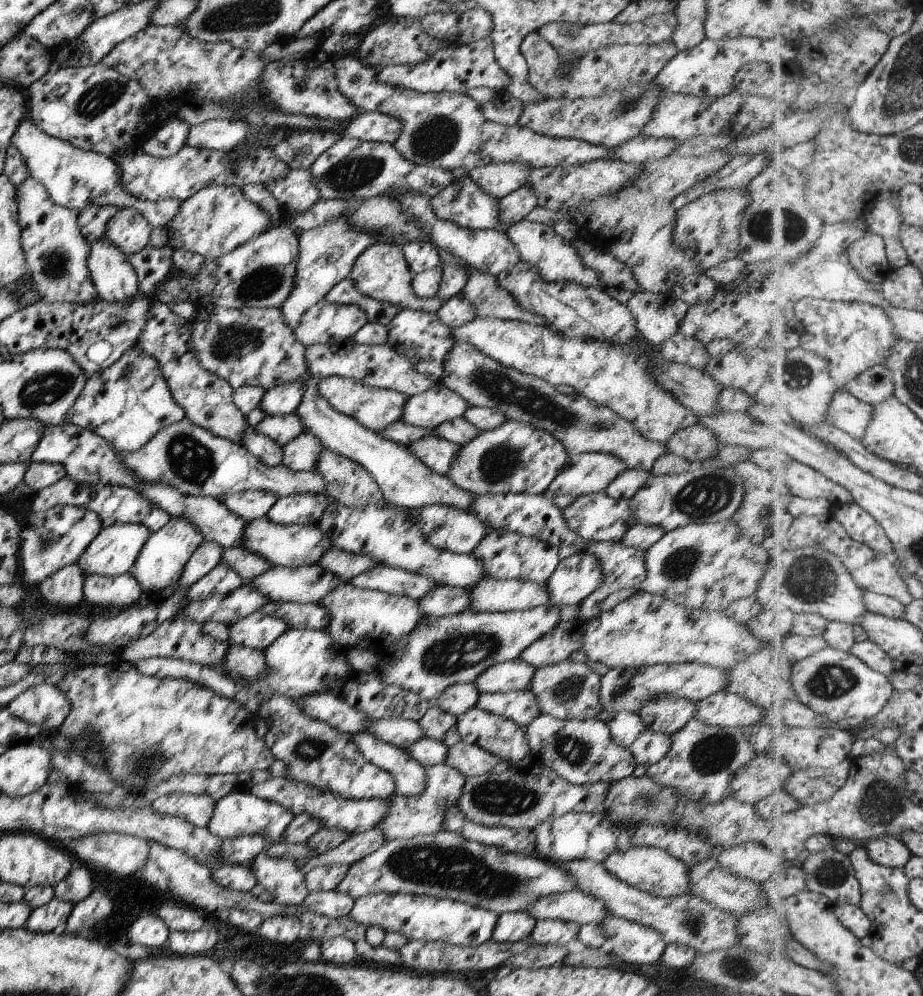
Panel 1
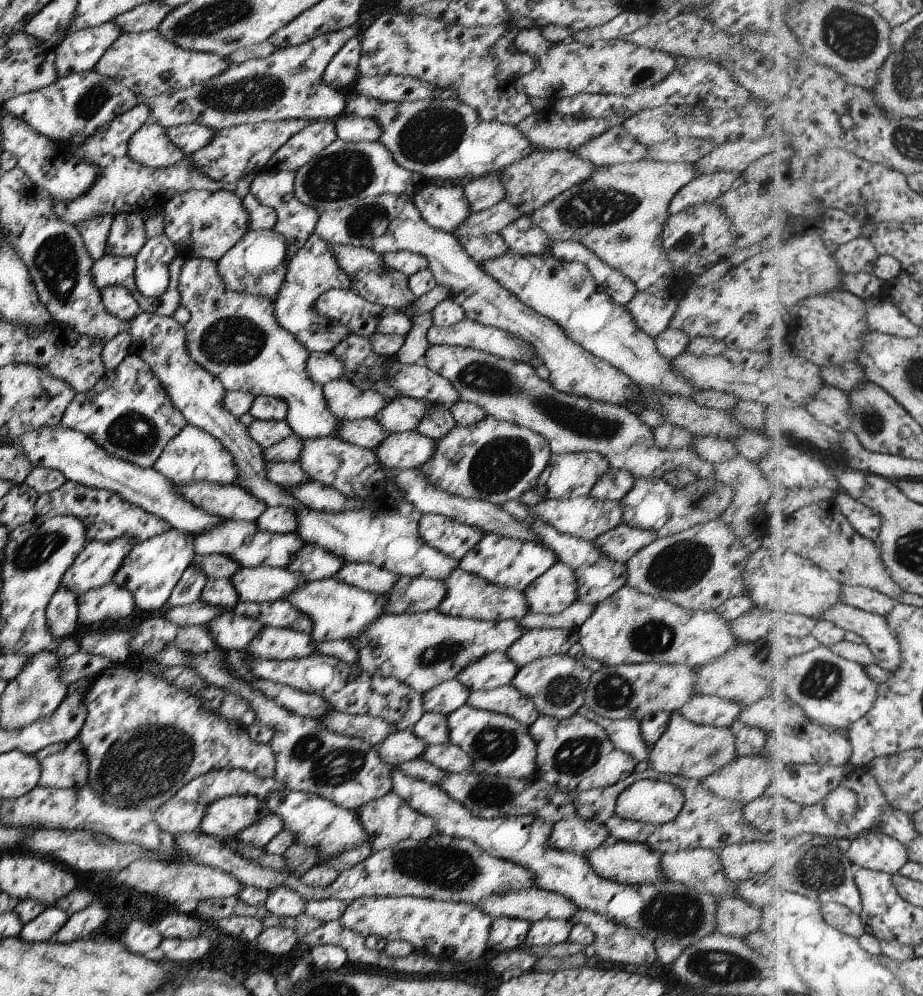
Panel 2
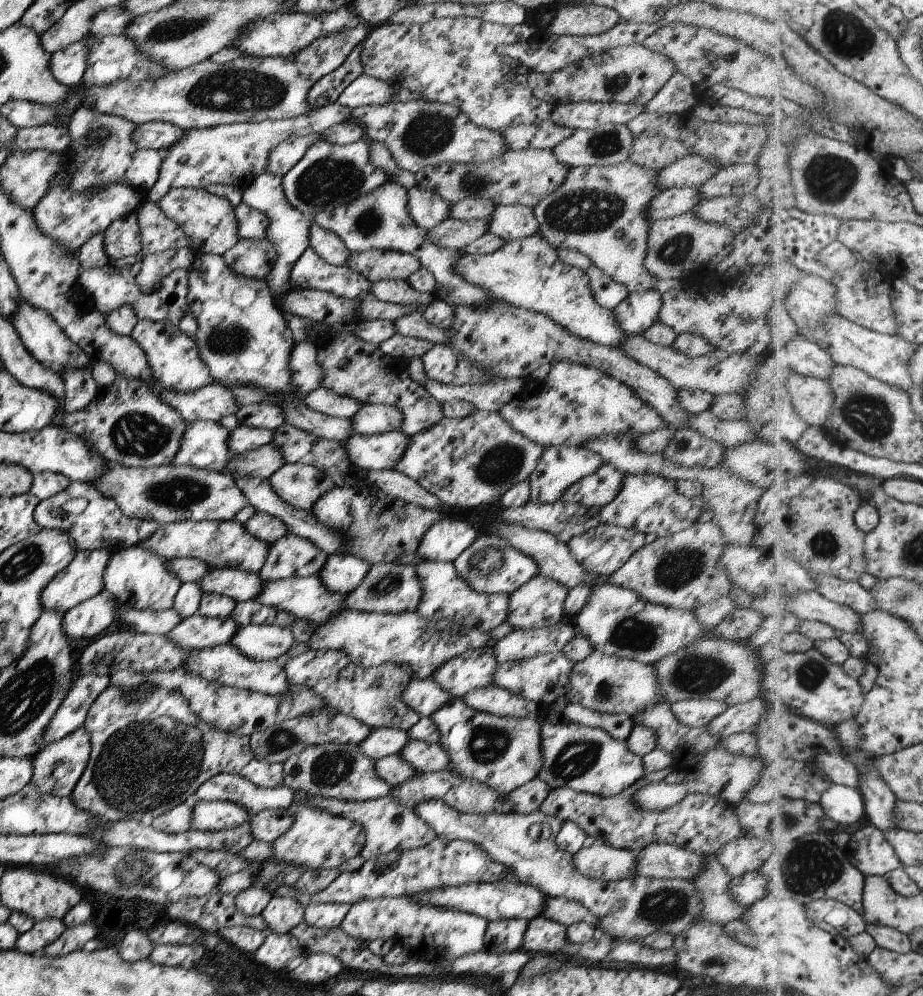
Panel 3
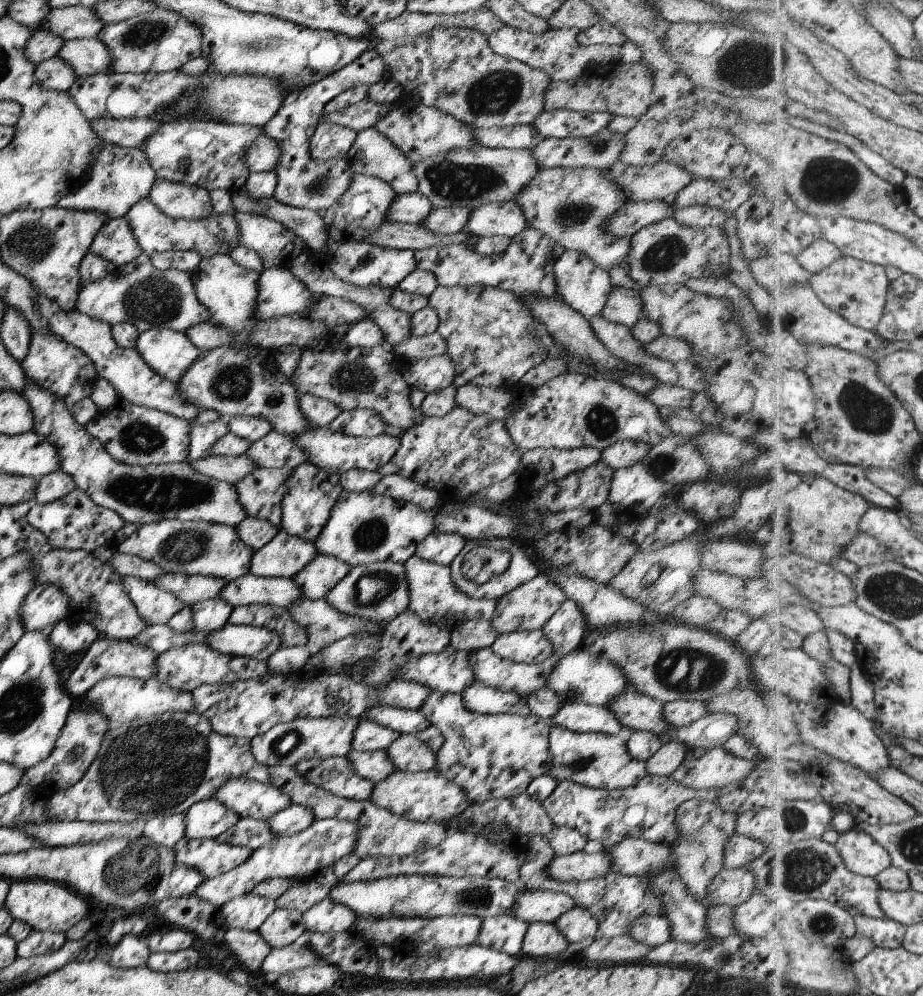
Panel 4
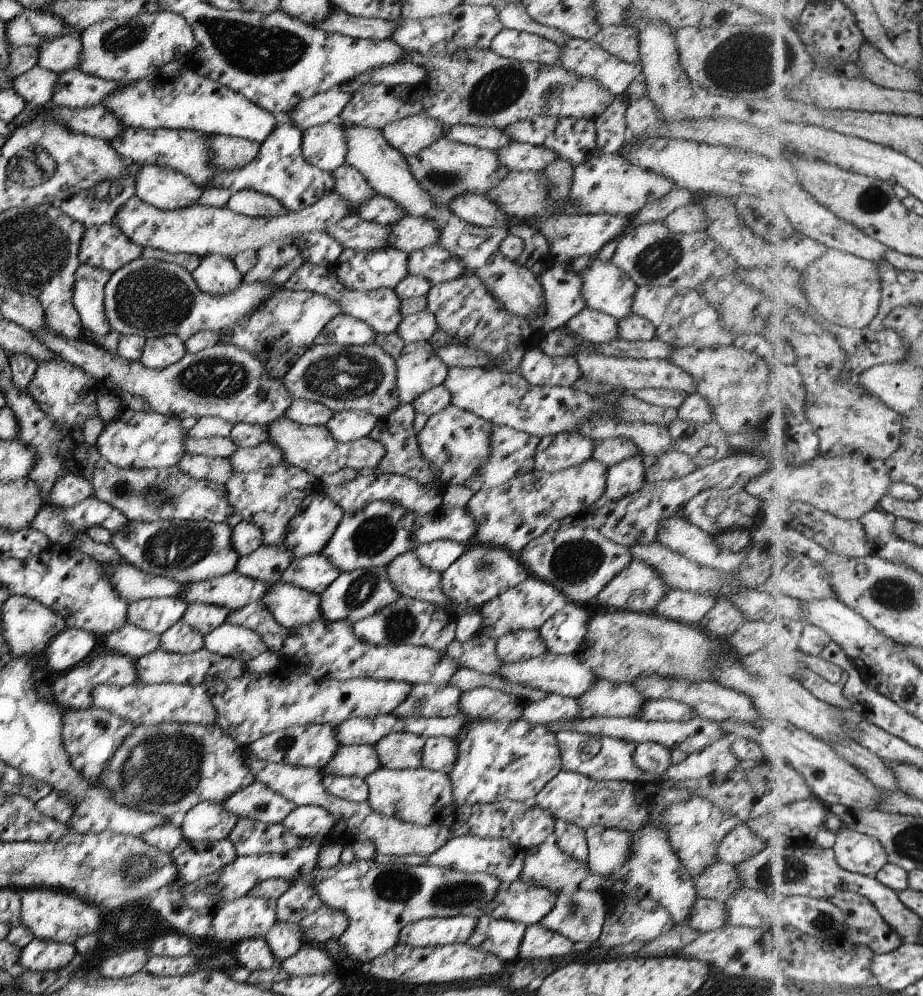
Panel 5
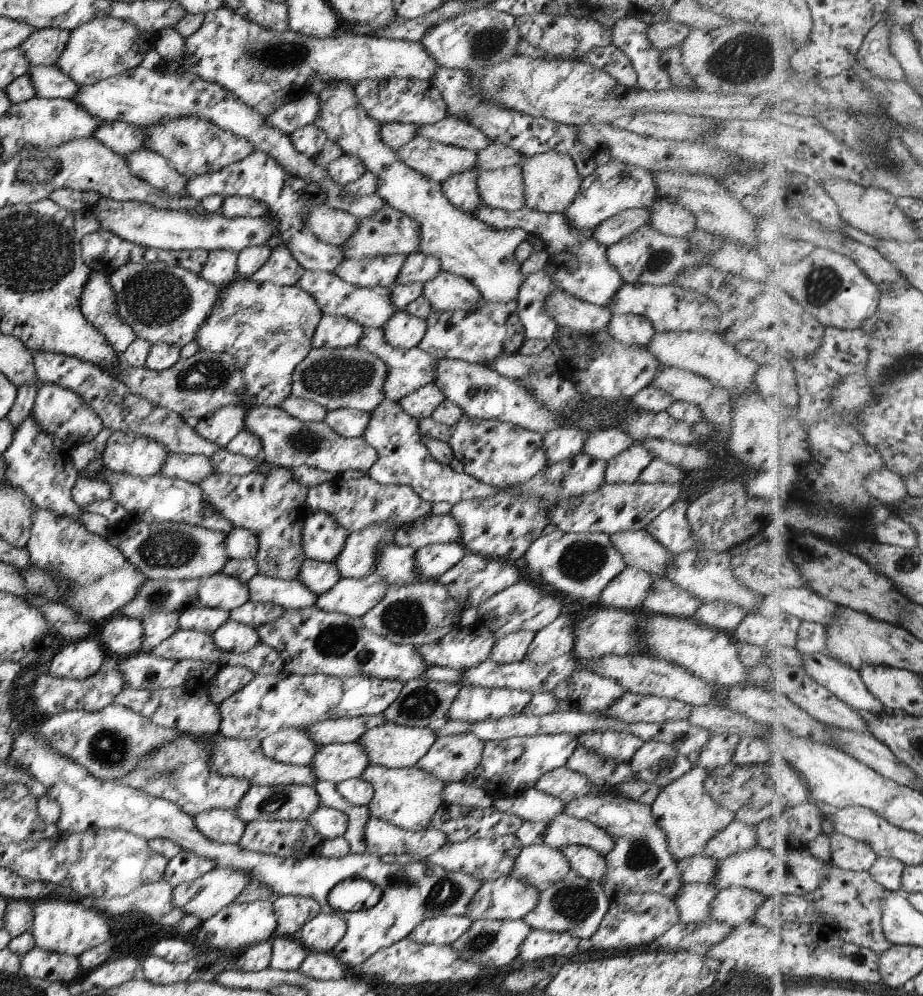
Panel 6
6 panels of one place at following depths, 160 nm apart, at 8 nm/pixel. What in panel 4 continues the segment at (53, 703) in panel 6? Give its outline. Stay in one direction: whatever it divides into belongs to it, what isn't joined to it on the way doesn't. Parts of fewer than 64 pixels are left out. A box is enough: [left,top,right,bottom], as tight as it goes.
[64,636,157,696]

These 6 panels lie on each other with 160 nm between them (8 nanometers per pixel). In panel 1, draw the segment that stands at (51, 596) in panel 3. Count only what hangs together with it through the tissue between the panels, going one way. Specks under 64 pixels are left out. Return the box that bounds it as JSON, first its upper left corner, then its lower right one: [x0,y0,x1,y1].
[76,524,151,576]

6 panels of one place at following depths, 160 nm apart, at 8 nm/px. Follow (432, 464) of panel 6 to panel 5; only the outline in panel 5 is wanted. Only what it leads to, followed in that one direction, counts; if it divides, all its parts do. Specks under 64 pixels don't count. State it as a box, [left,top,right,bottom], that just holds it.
[367,403,443,494]

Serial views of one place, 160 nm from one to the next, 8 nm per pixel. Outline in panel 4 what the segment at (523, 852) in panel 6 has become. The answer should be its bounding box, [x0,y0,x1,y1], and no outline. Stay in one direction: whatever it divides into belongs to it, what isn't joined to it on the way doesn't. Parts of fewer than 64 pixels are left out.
[545,849,611,882]

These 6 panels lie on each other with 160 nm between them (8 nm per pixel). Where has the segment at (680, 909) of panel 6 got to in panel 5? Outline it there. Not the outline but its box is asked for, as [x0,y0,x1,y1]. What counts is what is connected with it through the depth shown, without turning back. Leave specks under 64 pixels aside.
[686,897,725,933]

